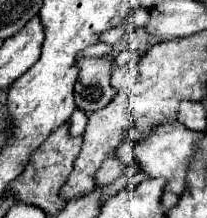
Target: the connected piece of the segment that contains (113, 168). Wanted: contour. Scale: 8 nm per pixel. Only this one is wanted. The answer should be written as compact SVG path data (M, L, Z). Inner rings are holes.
M107 158L97 174L97 186L107 186L121 176L123 176L123 162L119 162L117 158Z

